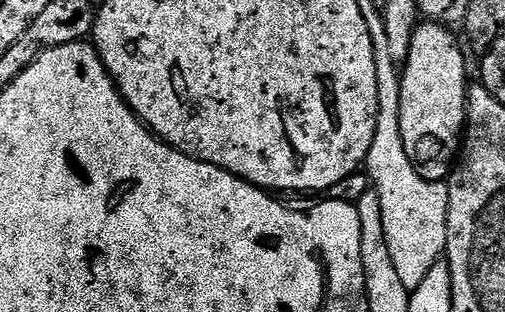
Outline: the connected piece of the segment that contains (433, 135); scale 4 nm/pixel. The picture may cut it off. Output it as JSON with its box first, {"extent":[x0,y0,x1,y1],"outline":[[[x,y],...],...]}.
{"extent":[399,22,467,183],"outline":[[[420,22],[413,33],[399,80],[399,132],[405,153],[413,169],[434,183],[442,183],[450,176],[467,122],[467,59],[463,56],[464,48],[461,43],[459,48],[451,31],[454,30],[450,26],[441,23]]]}

